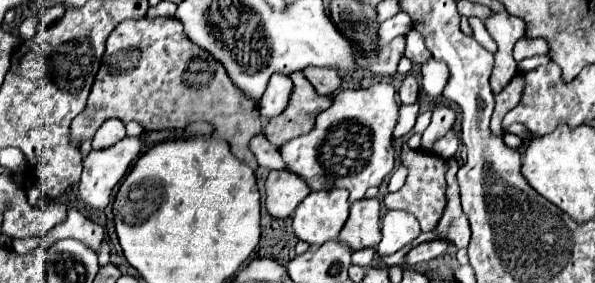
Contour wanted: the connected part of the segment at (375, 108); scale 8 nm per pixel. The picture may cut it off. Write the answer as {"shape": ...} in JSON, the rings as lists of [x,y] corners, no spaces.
{"shape":[[[372,84],[360,90],[342,90],[332,106],[322,112],[310,134],[298,136],[284,146],[280,154],[288,168],[304,178],[310,190],[346,188],[350,202],[362,200],[370,186],[380,186],[394,168],[392,130],[398,120],[396,92],[390,84]]]}

